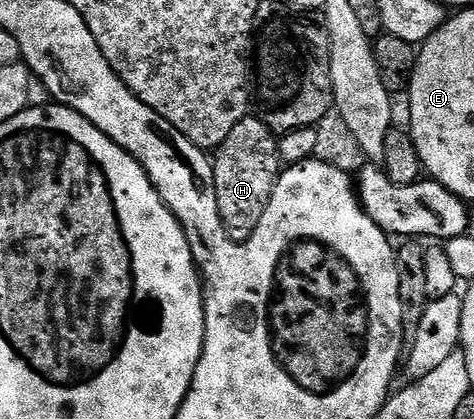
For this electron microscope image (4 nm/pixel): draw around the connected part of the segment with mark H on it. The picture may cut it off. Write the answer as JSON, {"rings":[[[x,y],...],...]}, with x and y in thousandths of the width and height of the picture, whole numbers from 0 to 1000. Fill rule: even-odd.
{"rings":[[[530,270],[511,282],[506,298],[489,305],[489,317],[481,317],[449,363],[456,489],[477,563],[489,575],[519,580],[540,537],[549,537],[557,499],[565,499],[565,480],[599,399],[595,377],[586,372],[586,334],[589,325],[574,305],[542,272]]]}

